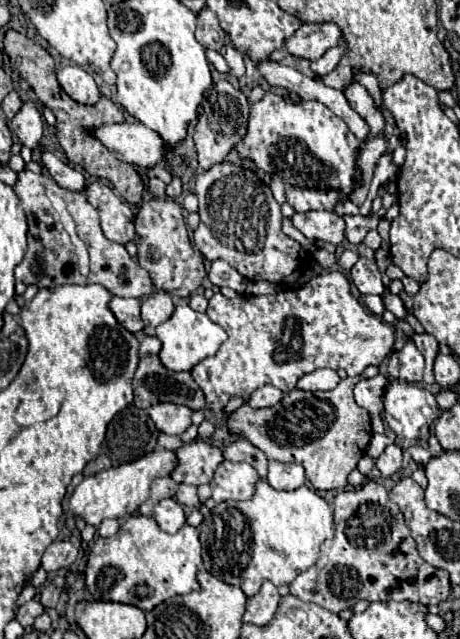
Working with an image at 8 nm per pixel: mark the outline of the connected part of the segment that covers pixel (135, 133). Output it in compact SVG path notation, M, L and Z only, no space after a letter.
M141 122L101 126L93 134L115 154L115 158L139 168L153 168L167 160L163 138Z

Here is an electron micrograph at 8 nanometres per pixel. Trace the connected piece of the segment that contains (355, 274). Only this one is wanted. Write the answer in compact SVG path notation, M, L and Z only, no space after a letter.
M359 258L351 268L351 280L361 294L385 294L381 272L373 260Z

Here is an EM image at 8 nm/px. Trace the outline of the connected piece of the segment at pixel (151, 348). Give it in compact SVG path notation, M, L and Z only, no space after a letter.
M145 336L139 348L139 356L151 356L151 354L159 354L161 352L161 342L155 336Z

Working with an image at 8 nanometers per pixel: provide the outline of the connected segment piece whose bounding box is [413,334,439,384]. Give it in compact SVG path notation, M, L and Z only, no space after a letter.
M413 334L413 342L417 344L417 348L423 352L425 356L425 376L423 382L425 384L433 384L435 382L433 367L435 356L439 354L439 346L437 340L431 334Z

